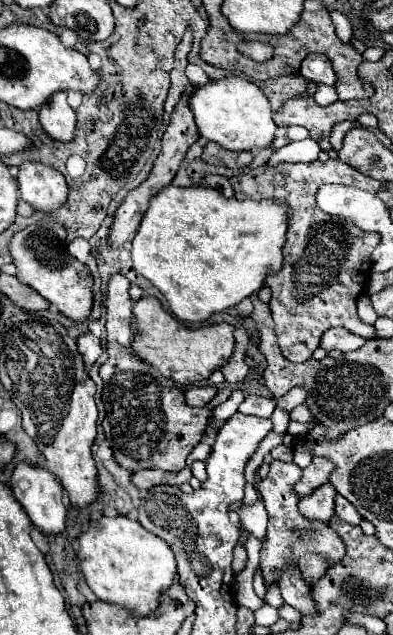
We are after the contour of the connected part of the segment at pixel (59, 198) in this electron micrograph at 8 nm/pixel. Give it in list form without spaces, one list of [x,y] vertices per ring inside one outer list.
[[[24,161],[18,167],[20,197],[34,209],[50,213],[66,201],[68,185],[64,175],[44,163]]]

